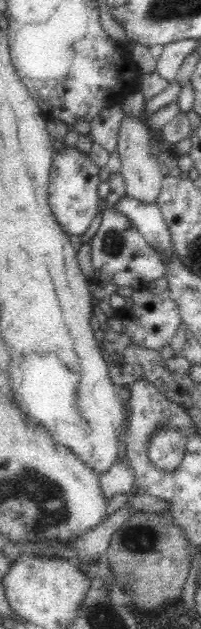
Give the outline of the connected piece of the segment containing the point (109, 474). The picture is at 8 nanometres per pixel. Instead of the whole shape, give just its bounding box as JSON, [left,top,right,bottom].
[99,454,135,500]

